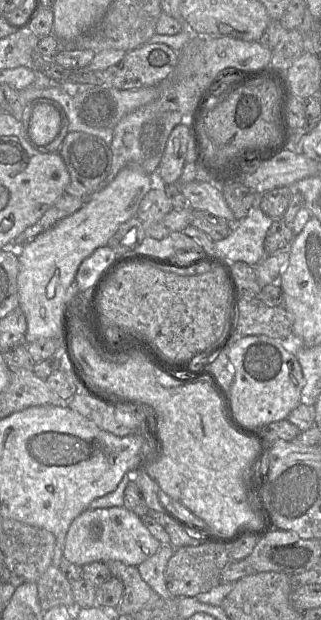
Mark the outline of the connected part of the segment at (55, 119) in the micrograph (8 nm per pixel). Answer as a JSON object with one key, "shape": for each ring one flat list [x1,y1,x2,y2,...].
{"shape":[[38,98,26,106,28,107,33,104,34,107,27,129,27,139,38,146,46,146,50,144,58,136,62,127,61,110,64,111,62,106,54,100,52,100,52,103,46,101,49,101,49,99]]}

